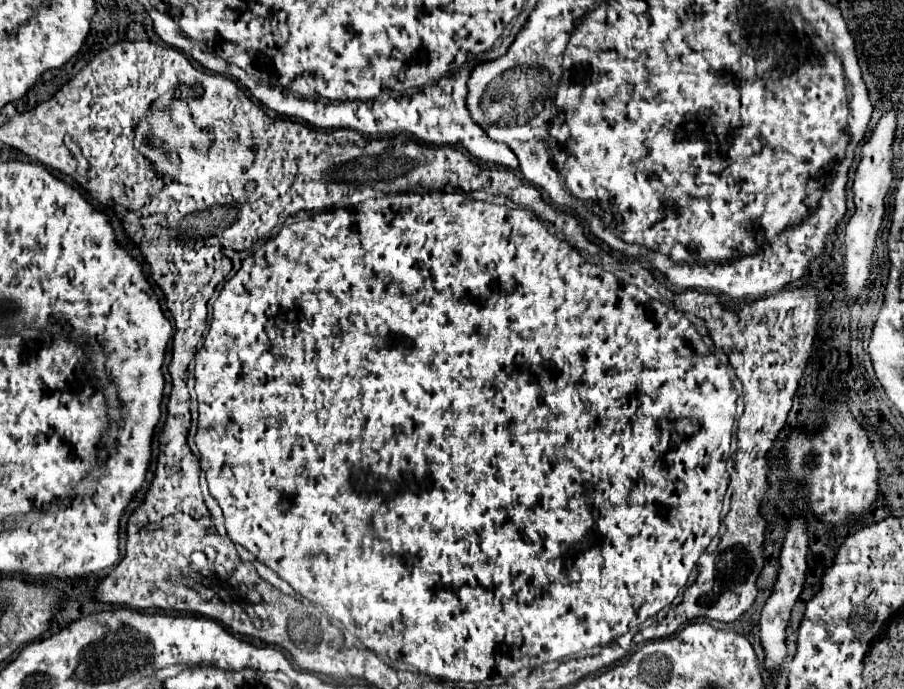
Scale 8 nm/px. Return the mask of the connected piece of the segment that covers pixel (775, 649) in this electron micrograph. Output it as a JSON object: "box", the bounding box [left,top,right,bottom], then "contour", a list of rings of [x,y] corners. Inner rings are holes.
{"box":[760,518,808,668],"contour":[[[796,518],[790,522],[790,530],[784,538],[784,546],[782,546],[782,554],[780,554],[780,574],[778,574],[778,582],[774,586],[772,596],[768,598],[762,616],[760,616],[760,640],[762,646],[766,650],[766,666],[768,668],[776,668],[782,664],[784,654],[786,654],[786,646],[784,646],[784,628],[788,624],[792,606],[796,602],[796,598],[802,592],[802,582],[804,582],[804,572],[806,572],[806,550],[808,550],[808,538],[806,538],[806,520],[804,518]]]}

